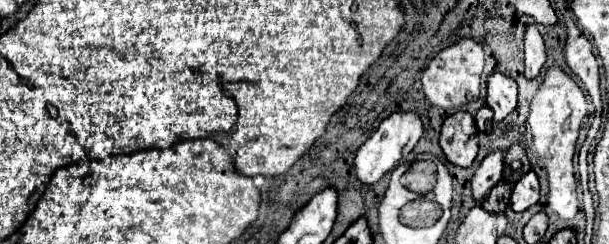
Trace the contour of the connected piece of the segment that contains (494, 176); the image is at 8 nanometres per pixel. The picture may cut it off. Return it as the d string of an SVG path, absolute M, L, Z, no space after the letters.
M503 151L489 153L481 161L479 169L475 171L475 175L471 179L473 197L479 199L479 201L485 199L487 191L491 191L491 187L503 179L503 169L505 169L505 153Z

